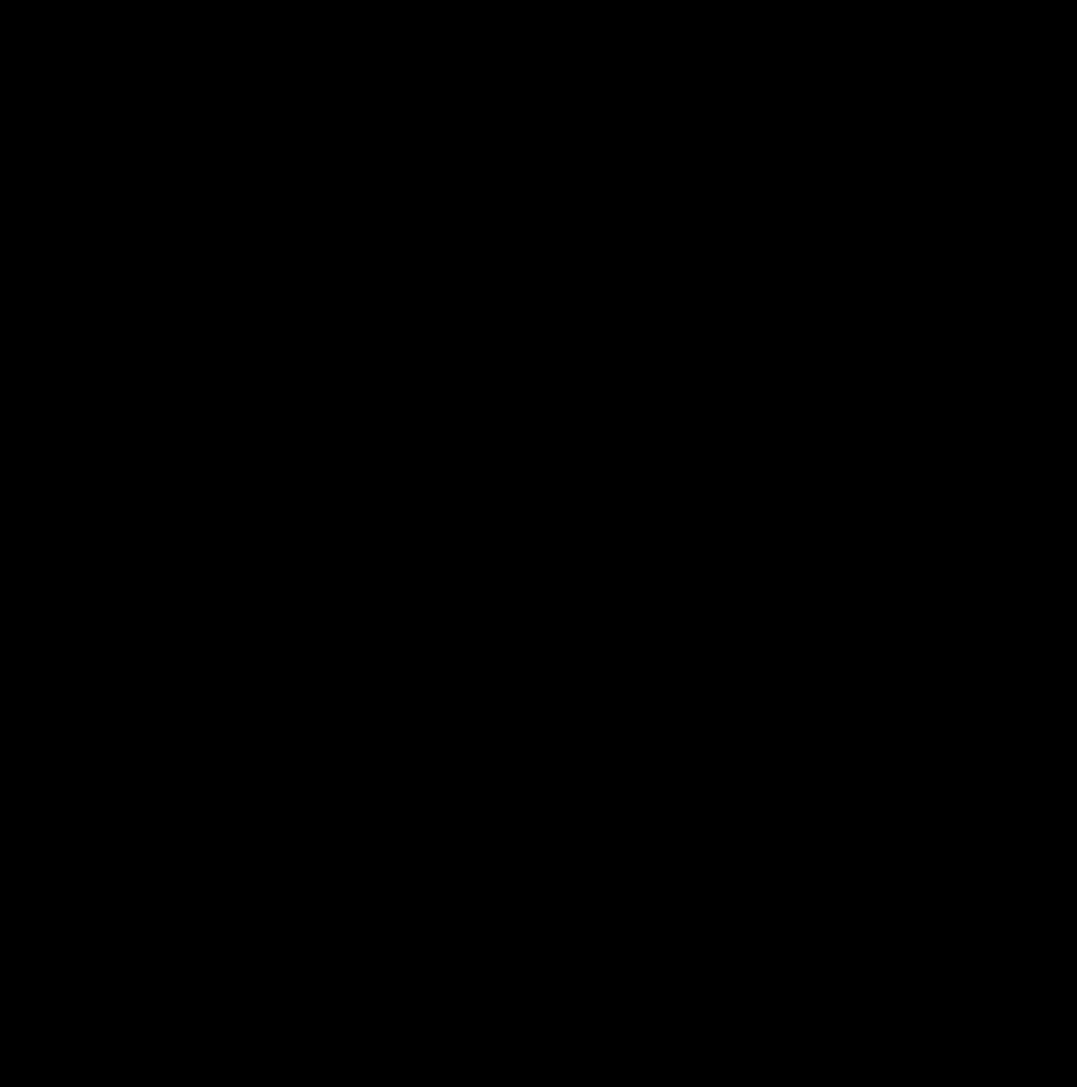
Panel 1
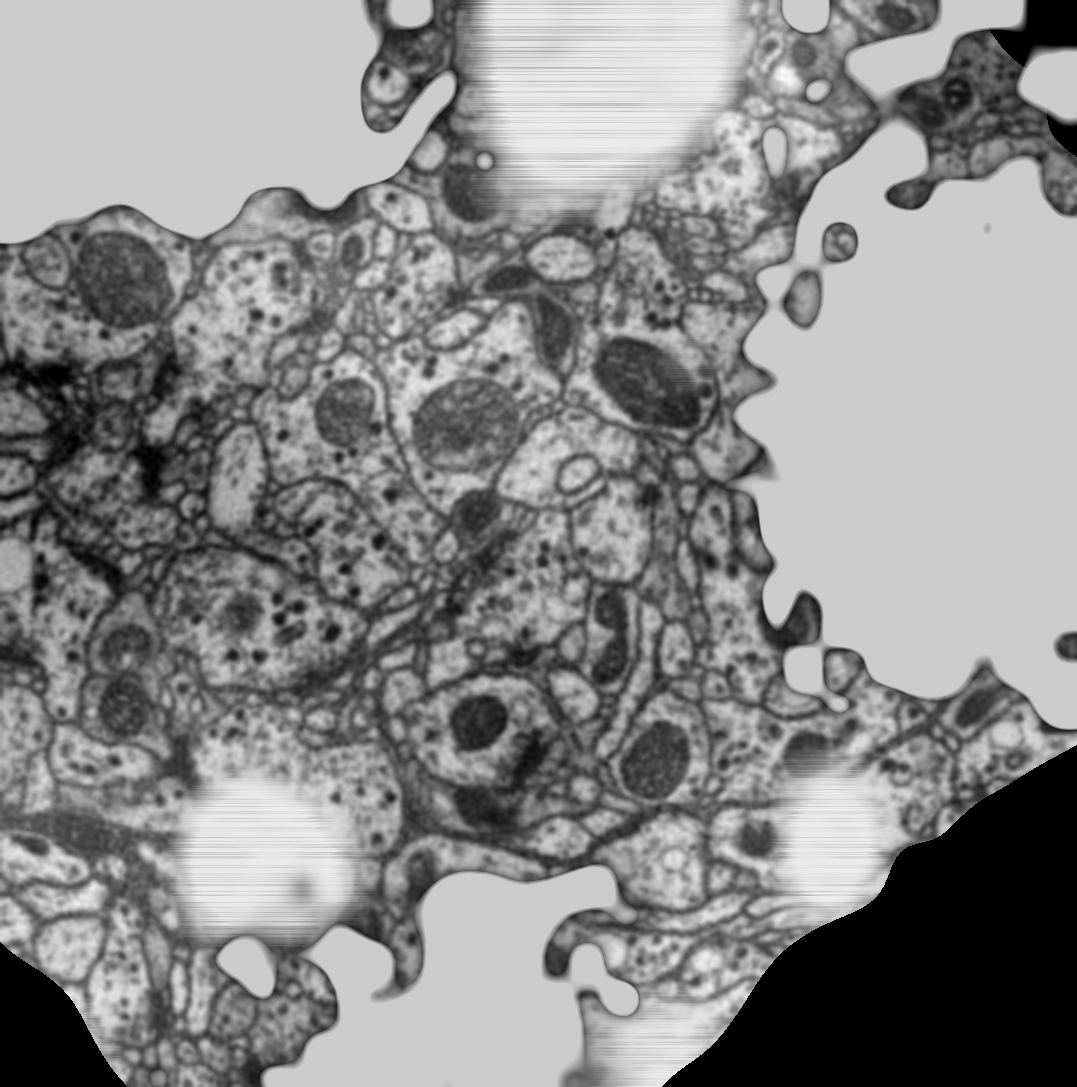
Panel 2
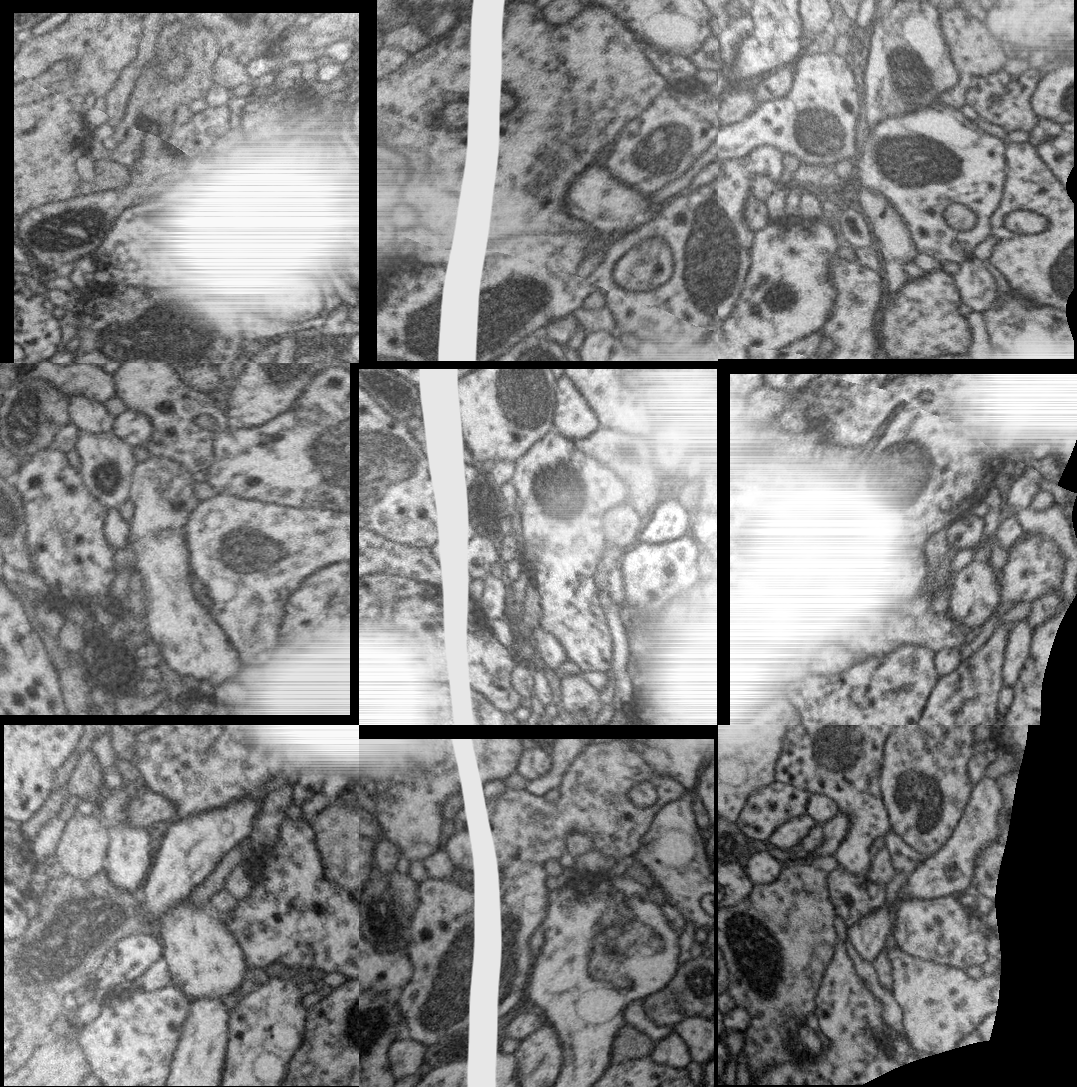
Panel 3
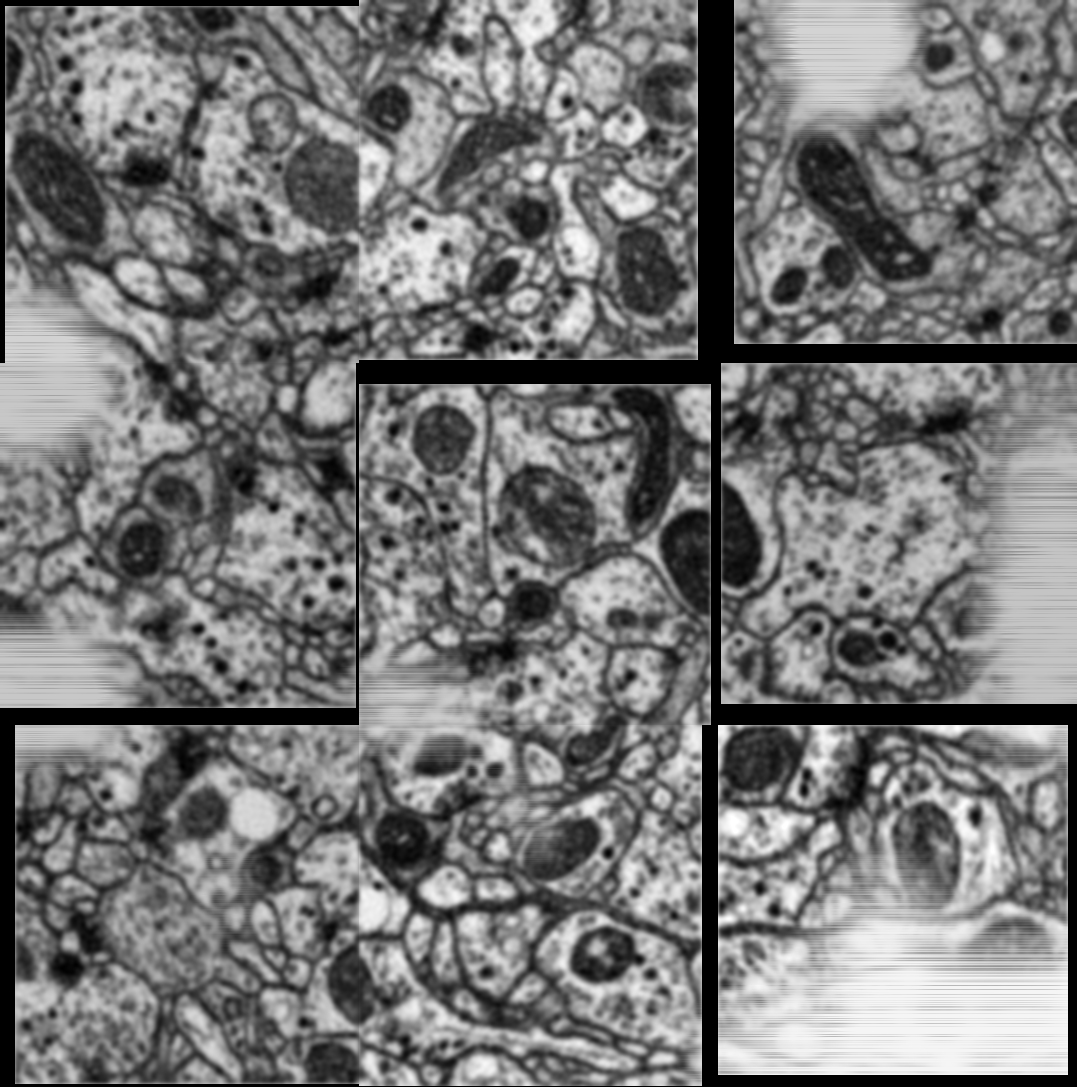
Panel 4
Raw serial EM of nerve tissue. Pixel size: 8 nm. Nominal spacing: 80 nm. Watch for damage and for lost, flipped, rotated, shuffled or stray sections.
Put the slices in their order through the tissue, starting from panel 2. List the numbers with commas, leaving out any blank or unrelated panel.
2, 4, 3

